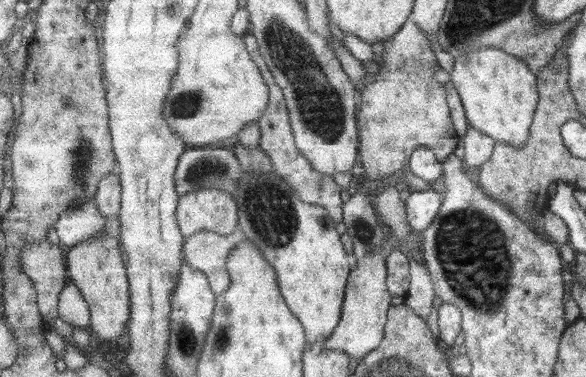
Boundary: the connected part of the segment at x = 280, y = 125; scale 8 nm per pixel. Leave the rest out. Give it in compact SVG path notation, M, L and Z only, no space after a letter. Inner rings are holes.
M248 32L248 34L243 35L243 38L247 41L247 48L249 52L251 52L252 59L258 64L270 88L269 106L258 121L262 129L260 147L272 160L274 171L281 174L281 177L285 179L285 183L287 183L289 187L295 189L299 199L303 200L303 202L319 204L325 207L336 224L344 222L344 202L347 197L345 192L339 184L335 184L333 176L315 171L313 165L308 161L308 158L297 148L284 92L277 84L273 73L269 70L255 36L253 36L251 32Z

